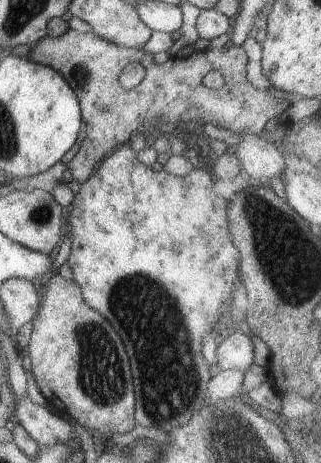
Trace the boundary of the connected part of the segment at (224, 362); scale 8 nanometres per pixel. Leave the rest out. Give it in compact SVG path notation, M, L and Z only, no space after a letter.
M224 331L225 338L216 347L216 364L220 370L244 371L252 365L253 346L249 337L241 331Z

